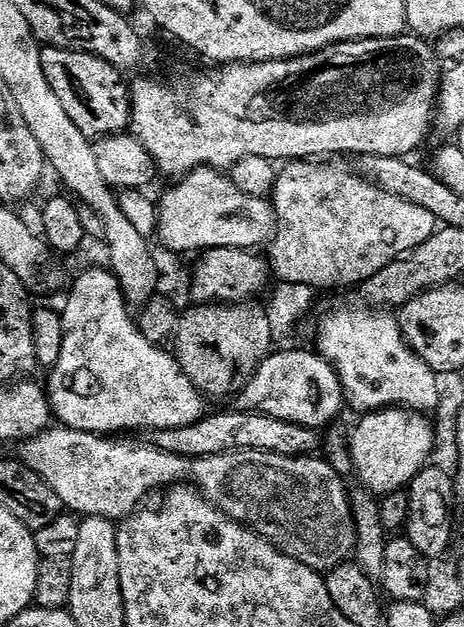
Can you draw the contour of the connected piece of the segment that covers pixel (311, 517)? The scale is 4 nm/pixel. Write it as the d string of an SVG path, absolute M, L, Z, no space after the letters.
M53 425L33 439L19 444L19 462L41 475L58 493L65 508L80 517L100 515L103 519L123 521L141 506L140 502L159 487L171 488L181 481L195 485L200 494L219 511L252 528L257 535L270 542L302 565L327 573L338 565L349 562L356 553L356 526L352 516L349 488L344 488L345 476L328 464L327 458L307 455L279 455L273 451L227 451L191 459L187 455L171 455L153 447L151 442L135 443L130 437L105 437L92 431L79 431L63 425Z

